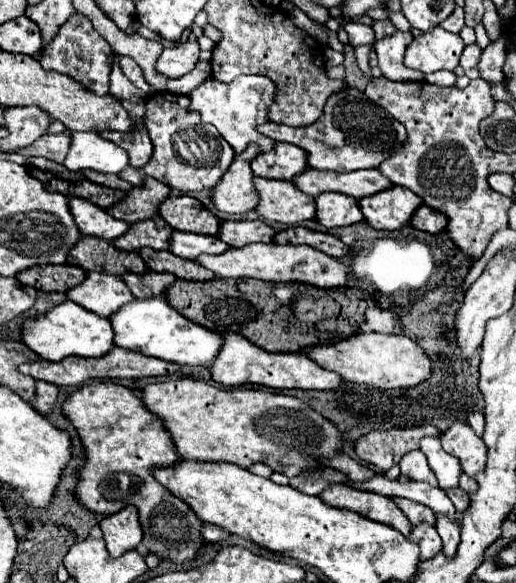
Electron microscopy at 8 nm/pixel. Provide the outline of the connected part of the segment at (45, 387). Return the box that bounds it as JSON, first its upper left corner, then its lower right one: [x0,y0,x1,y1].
[31,380,59,414]

